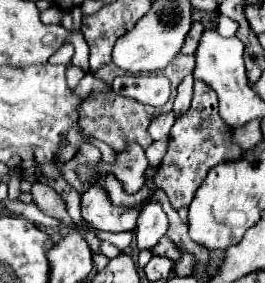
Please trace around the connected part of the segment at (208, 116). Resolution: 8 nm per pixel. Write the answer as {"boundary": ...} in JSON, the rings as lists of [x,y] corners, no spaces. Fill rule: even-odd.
{"boundary":[[[197,79],[191,107],[171,127],[169,149],[155,177],[155,185],[167,193],[173,209],[189,207],[193,193],[203,183],[211,167],[215,167],[221,161],[231,161],[231,159],[241,157],[243,151],[237,149],[237,145],[231,141],[231,133],[233,133],[231,127],[225,125],[225,121],[217,113],[215,91]]]}

